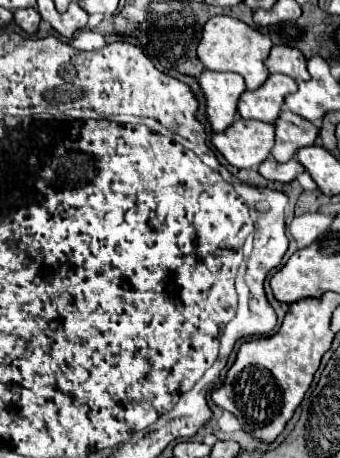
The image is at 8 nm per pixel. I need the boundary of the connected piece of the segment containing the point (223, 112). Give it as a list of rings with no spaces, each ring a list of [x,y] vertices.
[[[204,70],[198,78],[206,96],[206,116],[214,132],[226,130],[238,114],[238,100],[246,90],[244,78],[234,72]]]

